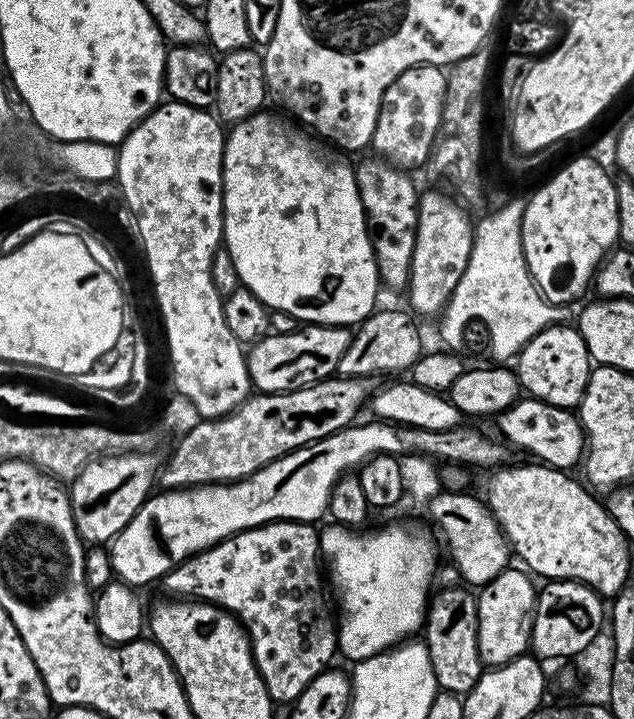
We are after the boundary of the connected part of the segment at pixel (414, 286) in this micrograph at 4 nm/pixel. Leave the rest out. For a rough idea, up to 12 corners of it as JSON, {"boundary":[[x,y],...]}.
{"boundary":[[447,191],[423,193],[411,311],[443,313],[472,253],[473,221]]}

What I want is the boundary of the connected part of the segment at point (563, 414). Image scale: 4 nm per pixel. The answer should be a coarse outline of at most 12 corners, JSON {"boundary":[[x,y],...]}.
{"boundary":[[521,398],[495,417],[513,449],[572,470],[586,455],[571,408]]}

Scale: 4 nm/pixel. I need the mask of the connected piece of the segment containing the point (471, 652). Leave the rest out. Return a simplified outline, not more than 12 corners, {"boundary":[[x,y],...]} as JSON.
{"boundary":[[435,593],[422,632],[437,689],[463,697],[486,665],[477,597]]}

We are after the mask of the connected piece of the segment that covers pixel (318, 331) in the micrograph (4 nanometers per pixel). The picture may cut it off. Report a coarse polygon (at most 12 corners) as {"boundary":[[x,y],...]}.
{"boundary":[[304,326],[251,345],[257,393],[293,392],[340,367],[352,332]]}

